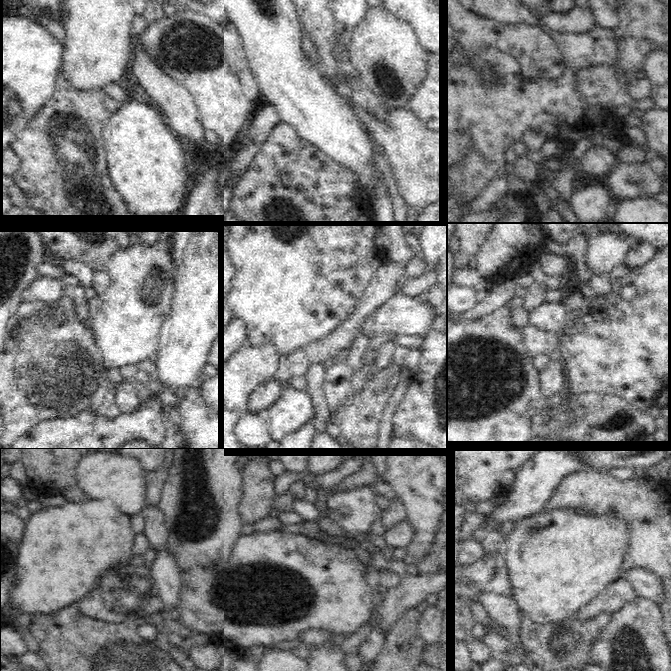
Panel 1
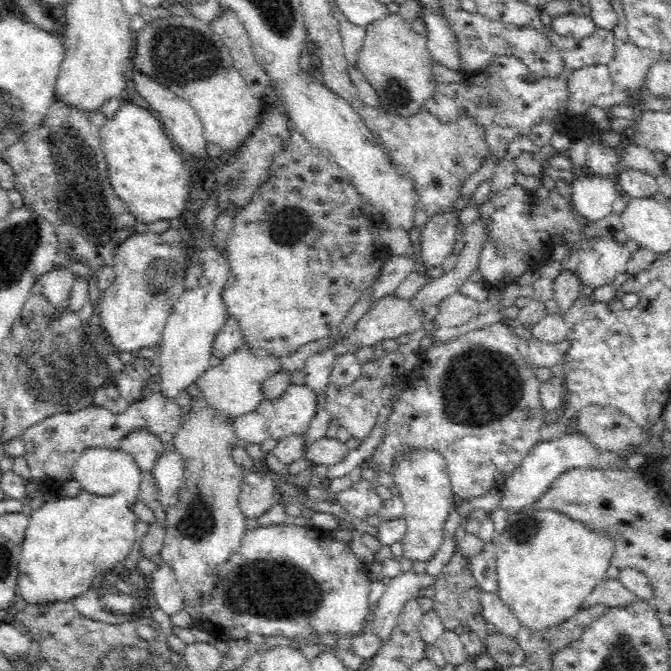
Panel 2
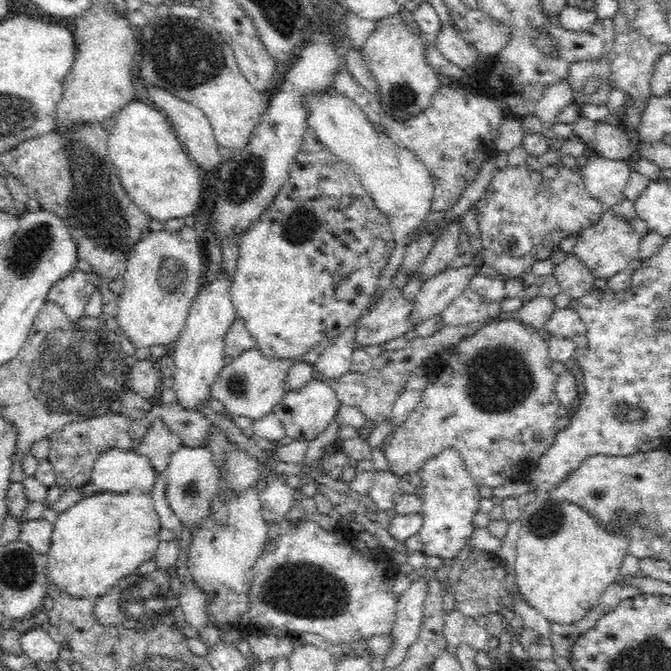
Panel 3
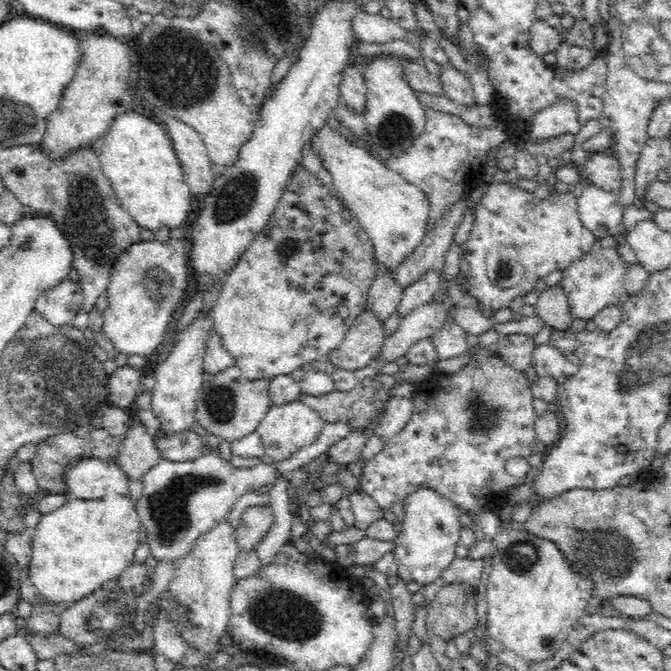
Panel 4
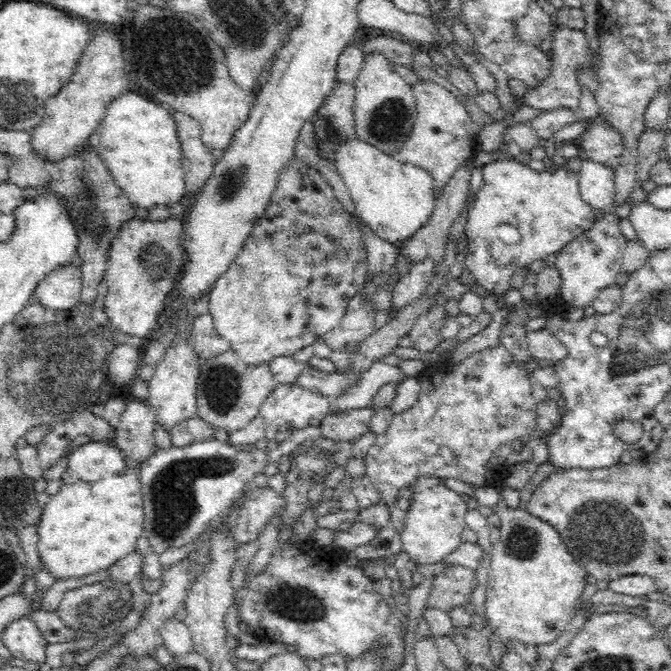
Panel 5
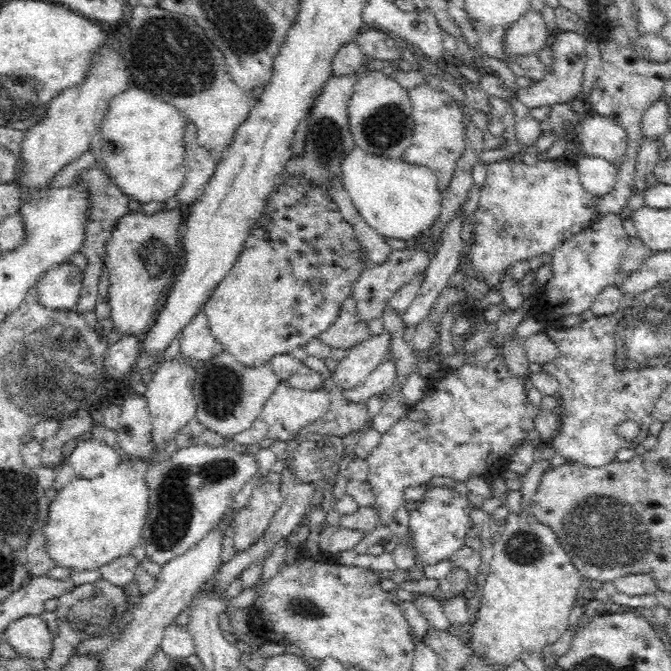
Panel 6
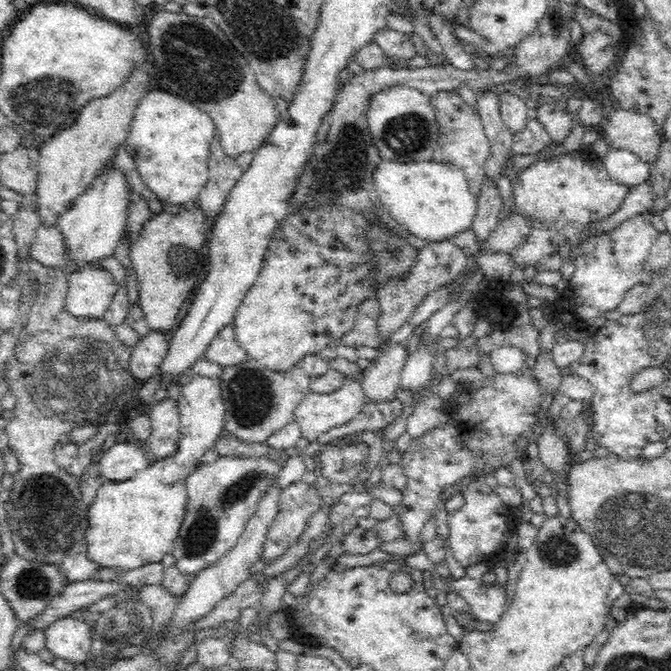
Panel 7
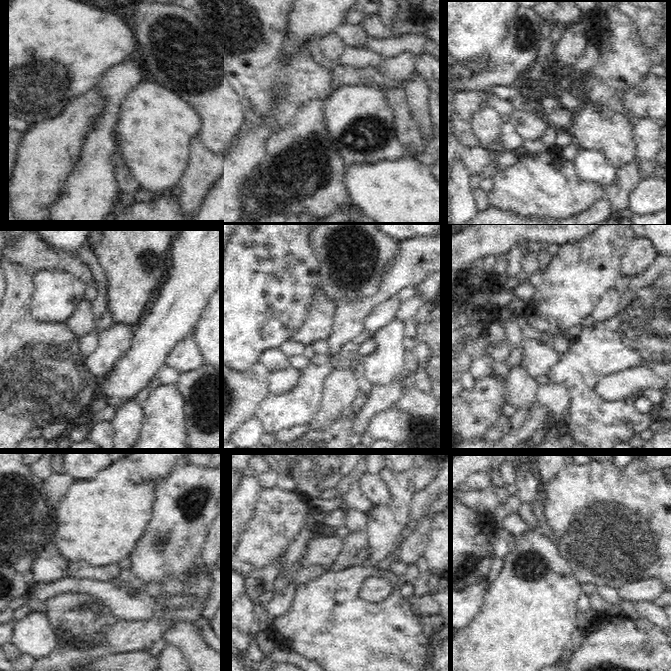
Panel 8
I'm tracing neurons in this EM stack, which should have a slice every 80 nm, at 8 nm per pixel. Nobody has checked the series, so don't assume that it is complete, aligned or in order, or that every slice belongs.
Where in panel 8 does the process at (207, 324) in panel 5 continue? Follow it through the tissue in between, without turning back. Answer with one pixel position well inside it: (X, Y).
(187, 357)

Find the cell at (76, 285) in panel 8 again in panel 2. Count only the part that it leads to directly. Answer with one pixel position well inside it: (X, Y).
(56, 284)

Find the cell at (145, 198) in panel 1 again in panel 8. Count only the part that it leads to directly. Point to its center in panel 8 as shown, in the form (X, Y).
(153, 129)

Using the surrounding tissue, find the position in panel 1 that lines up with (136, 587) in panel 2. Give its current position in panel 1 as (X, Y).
(137, 588)

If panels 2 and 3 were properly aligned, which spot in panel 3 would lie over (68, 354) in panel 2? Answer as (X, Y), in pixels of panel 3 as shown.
(84, 359)

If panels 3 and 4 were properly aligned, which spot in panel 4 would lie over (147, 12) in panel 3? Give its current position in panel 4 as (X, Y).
(146, 25)

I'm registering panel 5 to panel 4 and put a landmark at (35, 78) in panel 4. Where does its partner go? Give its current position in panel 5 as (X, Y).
(32, 64)

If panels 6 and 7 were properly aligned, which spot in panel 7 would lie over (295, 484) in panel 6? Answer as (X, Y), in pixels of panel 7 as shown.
(327, 487)

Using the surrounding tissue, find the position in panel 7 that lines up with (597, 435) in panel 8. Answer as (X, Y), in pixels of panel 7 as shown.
(624, 431)

